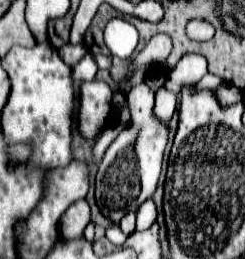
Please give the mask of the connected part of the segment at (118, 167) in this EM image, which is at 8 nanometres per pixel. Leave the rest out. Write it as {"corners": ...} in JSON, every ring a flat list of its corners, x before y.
{"corners":[[139,83,126,96,133,125,117,135,117,139,105,151,105,157,99,163,95,175,95,199,105,217,113,223,119,223,125,213,137,211,141,203,145,203,157,189,157,181,161,175,163,153,167,145,167,127,153,119,155,93]]}

